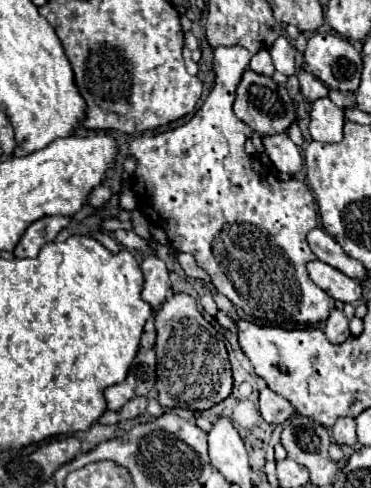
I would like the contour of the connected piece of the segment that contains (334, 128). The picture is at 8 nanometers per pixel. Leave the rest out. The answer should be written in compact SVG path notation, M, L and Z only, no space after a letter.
M318 98L310 112L310 136L316 142L340 142L344 126L344 112L330 102L330 98Z

